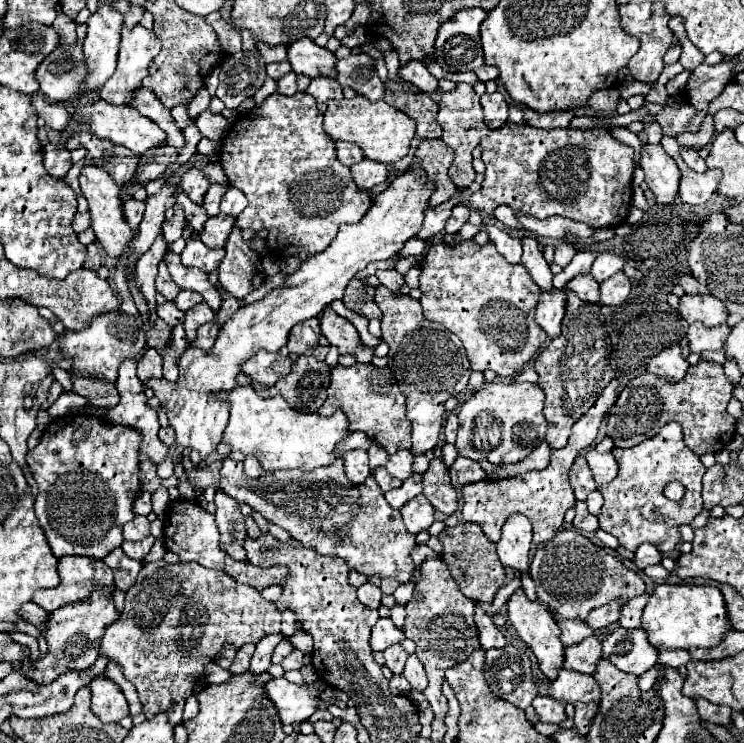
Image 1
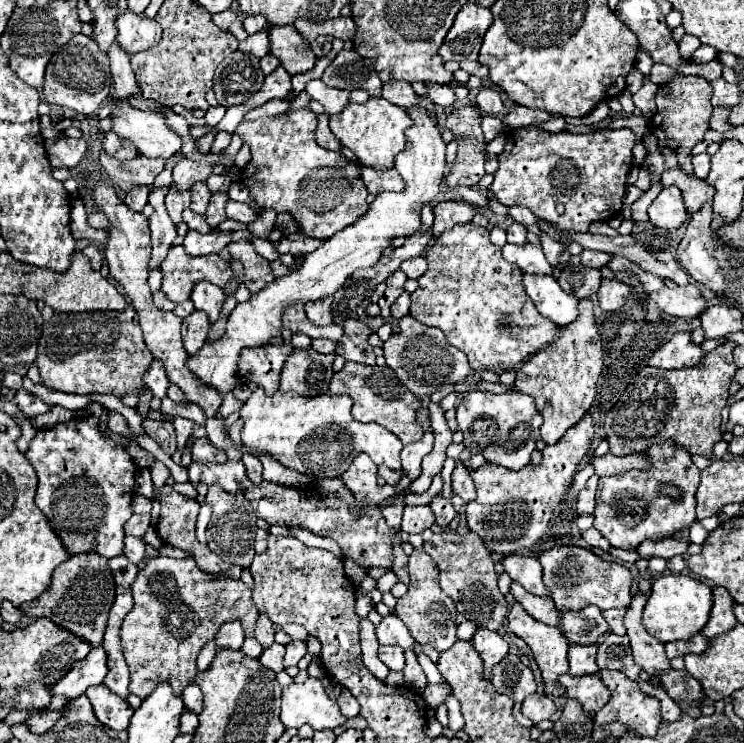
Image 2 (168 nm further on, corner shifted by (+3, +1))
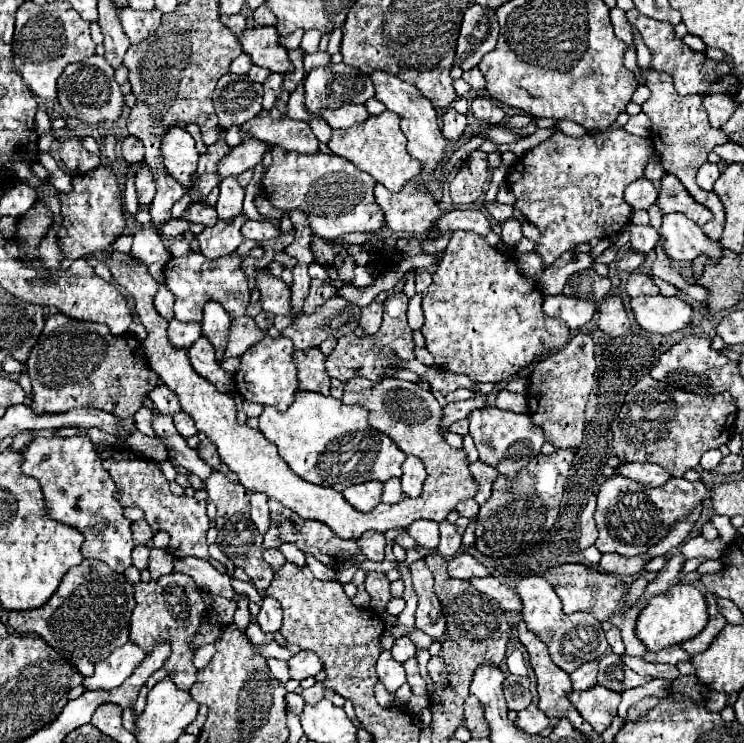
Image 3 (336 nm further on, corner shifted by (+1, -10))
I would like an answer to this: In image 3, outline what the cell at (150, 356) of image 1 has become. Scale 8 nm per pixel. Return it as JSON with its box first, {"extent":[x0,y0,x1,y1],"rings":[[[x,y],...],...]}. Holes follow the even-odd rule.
{"extent":[149,384,181,414],"rings":[[[159,384],[153,392],[149,392],[149,398],[155,402],[159,414],[175,414],[181,410],[177,396],[173,396],[173,392],[165,384]]]}

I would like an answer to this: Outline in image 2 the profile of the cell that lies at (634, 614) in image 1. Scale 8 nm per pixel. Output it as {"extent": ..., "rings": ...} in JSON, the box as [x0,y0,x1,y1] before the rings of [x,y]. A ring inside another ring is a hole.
{"extent":[603,609,625,635],"rings":[[[609,609],[609,611],[603,611],[603,617],[605,617],[611,633],[615,633],[615,635],[625,635],[625,627],[623,627],[625,609]]]}

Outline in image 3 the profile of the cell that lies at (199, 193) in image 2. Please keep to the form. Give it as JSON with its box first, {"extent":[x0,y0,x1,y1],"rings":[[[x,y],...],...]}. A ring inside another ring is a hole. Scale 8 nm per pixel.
{"extent":[183,204,217,226],"rings":[[[193,204],[183,214],[183,218],[189,220],[189,222],[199,222],[203,226],[213,226],[217,222],[217,212],[215,212],[215,206],[209,206],[209,204]]]}

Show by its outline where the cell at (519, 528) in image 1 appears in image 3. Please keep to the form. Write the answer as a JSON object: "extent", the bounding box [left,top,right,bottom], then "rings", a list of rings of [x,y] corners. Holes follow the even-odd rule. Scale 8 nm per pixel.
{"extent":[515,576,609,672],"rings":[[[523,576],[517,580],[515,586],[517,586],[517,594],[521,596],[523,606],[525,606],[523,608],[523,620],[525,620],[527,628],[531,632],[535,632],[547,644],[551,660],[559,668],[563,668],[565,672],[573,672],[575,668],[579,668],[579,664],[597,660],[607,652],[609,644],[605,640],[605,632],[603,632],[601,622],[597,622],[593,616],[589,616],[585,612],[576,612],[576,616],[563,614],[561,600],[557,598],[555,590],[547,584],[545,578]]]}

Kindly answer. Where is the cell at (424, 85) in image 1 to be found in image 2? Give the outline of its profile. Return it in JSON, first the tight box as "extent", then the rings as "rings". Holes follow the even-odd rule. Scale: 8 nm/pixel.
{"extent":[427,83,455,107],"rings":[[[427,83],[427,91],[429,91],[429,99],[431,99],[435,105],[453,107],[453,103],[455,103],[455,93],[453,93],[451,87],[447,87],[447,85],[437,85],[437,83]]]}

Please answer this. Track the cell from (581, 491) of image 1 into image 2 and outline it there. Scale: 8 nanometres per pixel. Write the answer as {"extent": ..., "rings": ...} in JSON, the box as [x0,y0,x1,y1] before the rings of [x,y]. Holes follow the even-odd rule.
{"extent":[577,475,599,515],"rings":[[[593,475],[587,485],[581,489],[579,493],[579,499],[577,499],[577,513],[579,515],[585,515],[585,513],[593,513],[593,507],[595,507],[595,491],[597,491],[597,483],[599,483],[599,477]]]}

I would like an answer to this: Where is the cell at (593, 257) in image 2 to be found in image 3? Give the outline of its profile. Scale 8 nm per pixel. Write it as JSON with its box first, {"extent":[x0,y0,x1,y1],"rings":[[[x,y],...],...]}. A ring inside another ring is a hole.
{"extent":[615,252,645,272],"rings":[[[627,252],[623,258],[615,260],[615,266],[617,270],[621,272],[635,272],[645,260],[645,254],[639,254],[639,252]]]}

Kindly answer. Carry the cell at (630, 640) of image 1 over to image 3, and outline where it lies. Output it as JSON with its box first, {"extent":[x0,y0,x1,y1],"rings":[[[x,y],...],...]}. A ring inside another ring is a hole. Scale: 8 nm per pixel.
{"extent":[599,652,651,692],"rings":[[[609,652],[599,660],[599,684],[609,690],[625,692],[643,686],[649,680],[651,680],[649,676],[639,676],[629,666],[625,666],[621,656],[615,652]]]}

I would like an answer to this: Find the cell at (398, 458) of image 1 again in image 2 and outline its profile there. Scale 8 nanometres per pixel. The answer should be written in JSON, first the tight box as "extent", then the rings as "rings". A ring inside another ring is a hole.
{"extent":[241,389,401,477],"rings":[[[255,389],[241,409],[241,421],[245,421],[241,441],[253,453],[265,451],[281,465],[313,477],[341,477],[357,453],[367,453],[375,465],[387,465],[395,471],[401,469],[401,441],[377,423],[355,421],[351,405],[353,401],[347,395],[321,393],[305,397],[277,391],[273,397],[267,397],[263,389]]]}

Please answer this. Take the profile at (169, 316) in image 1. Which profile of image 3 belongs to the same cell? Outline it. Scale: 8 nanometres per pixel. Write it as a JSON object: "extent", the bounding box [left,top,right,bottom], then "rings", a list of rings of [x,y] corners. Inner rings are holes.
{"extent":[155,286,173,320],"rings":[[[159,286],[155,294],[155,308],[163,318],[173,320],[173,294],[167,290],[167,286]]]}

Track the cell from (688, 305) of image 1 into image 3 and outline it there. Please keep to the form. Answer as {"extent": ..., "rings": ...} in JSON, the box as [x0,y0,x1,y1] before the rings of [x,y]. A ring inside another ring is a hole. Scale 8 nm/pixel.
{"extent":[631,296,693,334],"rings":[[[639,296],[631,300],[631,310],[641,328],[655,334],[671,334],[689,326],[693,308],[681,298]]]}

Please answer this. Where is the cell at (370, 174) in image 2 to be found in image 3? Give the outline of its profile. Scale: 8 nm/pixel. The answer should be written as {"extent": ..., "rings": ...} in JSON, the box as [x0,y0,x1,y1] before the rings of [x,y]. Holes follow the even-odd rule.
{"extent":[375,184,441,232],"rings":[[[375,184],[375,200],[383,208],[393,232],[431,232],[441,216],[433,196],[425,188],[417,190],[413,184],[405,184],[401,192],[389,192],[383,184]]]}

